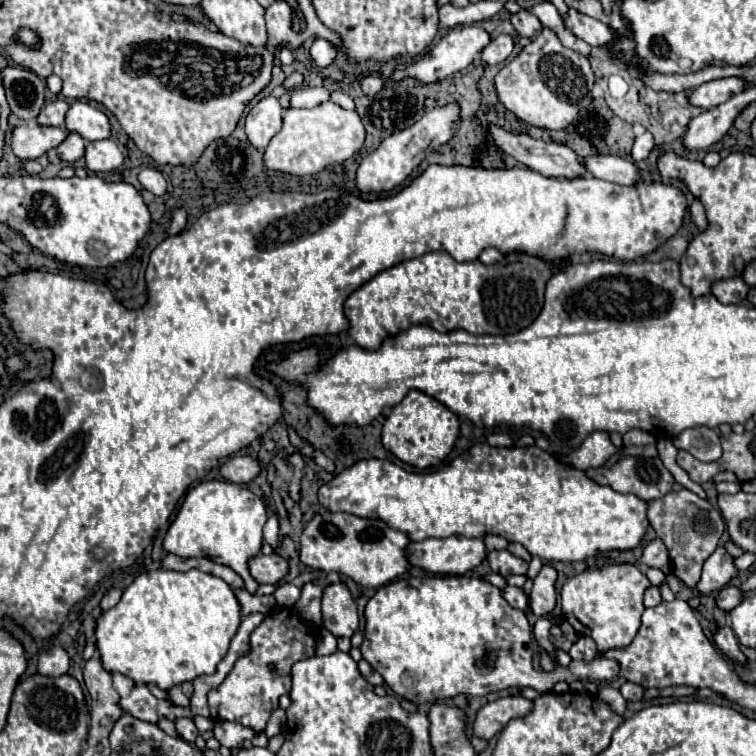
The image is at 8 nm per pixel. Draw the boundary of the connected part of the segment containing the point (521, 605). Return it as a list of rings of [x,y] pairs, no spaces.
[[[505,587],[505,589],[501,589],[501,595],[515,609],[521,609],[523,611],[527,607],[527,595],[519,587]]]

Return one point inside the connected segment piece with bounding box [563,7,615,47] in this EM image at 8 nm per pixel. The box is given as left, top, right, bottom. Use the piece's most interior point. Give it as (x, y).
(594, 32)

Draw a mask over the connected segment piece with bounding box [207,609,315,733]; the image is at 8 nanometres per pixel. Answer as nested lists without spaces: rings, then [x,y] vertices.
[[[279,609],[269,613],[251,633],[249,645],[251,651],[235,661],[225,681],[209,691],[207,705],[213,721],[235,721],[261,733],[269,715],[279,707],[279,697],[291,689],[293,663],[315,655],[315,635],[293,611]]]

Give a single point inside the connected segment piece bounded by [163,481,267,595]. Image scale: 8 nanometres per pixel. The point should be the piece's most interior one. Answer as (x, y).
(220, 520)

